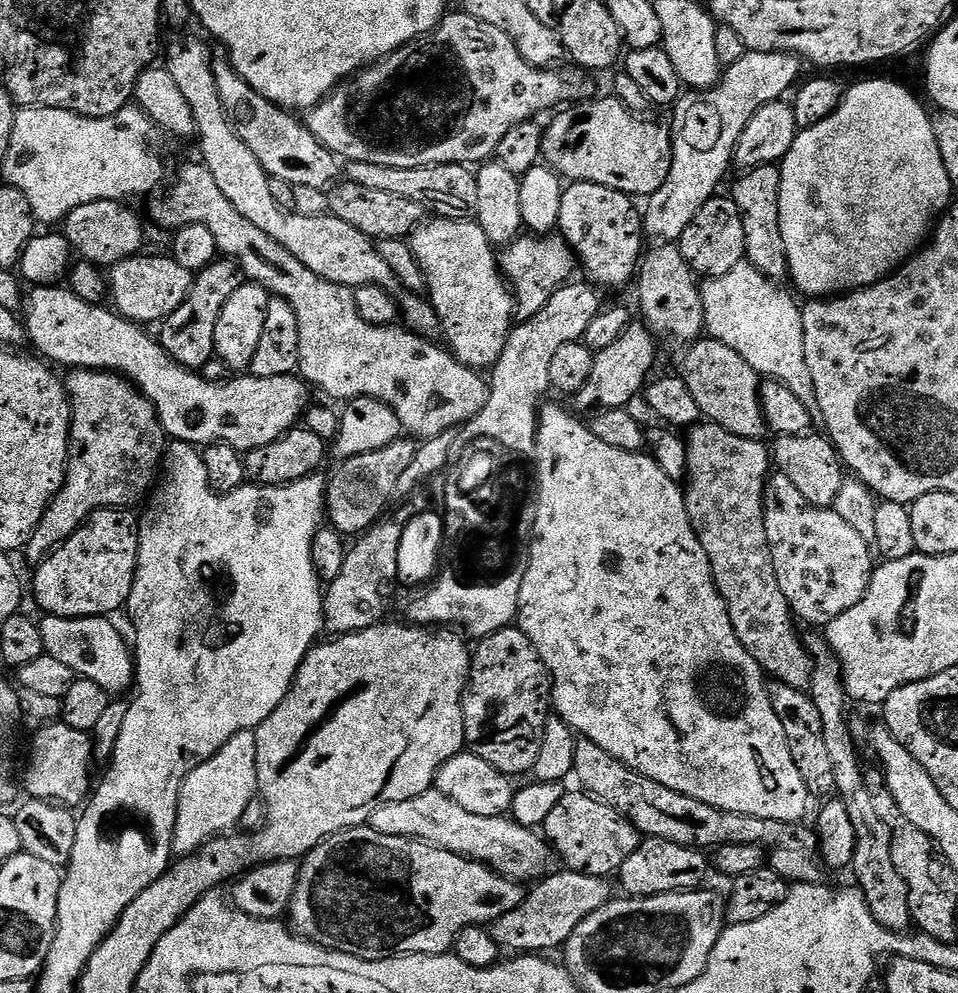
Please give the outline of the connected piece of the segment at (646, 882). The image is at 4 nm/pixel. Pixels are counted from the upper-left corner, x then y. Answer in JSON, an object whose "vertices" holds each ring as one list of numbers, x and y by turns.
{"vertices":[[653,836,641,839,638,850,622,862,618,873,618,884,625,888,629,897,657,896,671,892,690,892,701,887,700,884,710,872,710,860,703,851,690,846,682,846,678,842,666,842,666,838]]}

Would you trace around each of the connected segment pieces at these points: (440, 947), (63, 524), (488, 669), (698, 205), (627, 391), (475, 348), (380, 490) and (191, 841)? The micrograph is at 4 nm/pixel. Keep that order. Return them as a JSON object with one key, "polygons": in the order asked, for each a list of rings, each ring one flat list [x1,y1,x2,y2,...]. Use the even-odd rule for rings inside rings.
{"polygons":[[[370,826,347,828,345,832,327,836,326,839,321,840,317,848,310,850,308,855,299,861,299,866,298,886,294,890,290,909,290,917,292,916,290,924,296,935,303,936,305,940,310,940,313,944,320,944,323,948,329,948,331,952,350,954,363,960,385,960,391,956,442,956,451,953,458,934,462,934,462,930,477,926,491,926,498,918,502,918,502,914,510,914,510,910,514,910,514,906,518,906,526,895,523,883,498,874,486,864,469,860,468,857,459,856,450,850,435,848,432,844,424,844,421,840,378,834,378,830]],[[77,368,66,376,66,387,72,402,72,429,68,443,68,469,64,475,64,485,48,503,42,522,28,539,22,556,32,566,41,564,56,548,74,536,87,520,96,512,105,510,128,510,140,499,153,491,162,467,166,437,164,427,156,413,156,407,142,395,139,388,130,380,115,372,95,372,93,368]],[[509,626,498,630,494,634,483,637,477,644,480,645,471,653,472,669,468,671,468,687,464,689,464,738,467,747,478,758,482,758,482,762,490,762,490,766,494,766,494,770,504,773,509,778,517,778,516,776,522,775,523,772,531,773,534,762,538,762,538,750,542,750,542,738,552,708,552,677,548,674,548,667,542,662,538,650,534,650,534,642,530,642,530,638,526,638,526,634,518,626]],[[747,51,742,59,723,71,721,80,714,87,688,90,681,95,671,109,673,112,672,120,670,119,672,130,670,174,666,174,666,182,662,182,660,189,647,197,645,204,648,205,643,205,642,208,645,237,652,239,653,236,656,242,679,241,686,226,690,226,690,222,698,218,698,210,702,210,702,206,706,206,706,202,710,202,713,196,721,191,720,183,723,182,724,175,734,168,736,143,739,142,747,123,767,103,774,103,775,100,787,97,788,87,790,92,793,85,801,79,800,67,802,67,800,57,790,52]],[[633,322,622,334,622,338,614,342,614,346,606,346,606,350,595,353,594,366,590,369,590,378,586,378,586,386,582,386,582,390,574,393,577,408,575,411,592,414,603,409,627,409,631,405,631,400,635,396,637,399,643,393,653,375,652,367,656,364,656,343,658,343,657,337,647,326]],[[443,218,421,224,410,243,418,266,422,266,427,299,436,307,440,332,449,340,452,355,468,368,491,369,500,361,516,316,516,301,500,272,494,245,472,220]],[[401,438,390,442,390,446,382,446,382,450,370,450,366,454,347,457,341,463,344,465,333,474,332,480,330,476,326,484,326,516,331,527,345,537,352,538,367,532,377,523,387,513,384,511,388,503,394,500,398,481,410,467,410,462,414,462,417,447,415,439]],[[256,733,234,734,214,758,202,762,180,783,178,818,174,826,172,851,177,857,199,852,207,840,217,834,228,834,241,823,247,804,258,796,256,783]]]}

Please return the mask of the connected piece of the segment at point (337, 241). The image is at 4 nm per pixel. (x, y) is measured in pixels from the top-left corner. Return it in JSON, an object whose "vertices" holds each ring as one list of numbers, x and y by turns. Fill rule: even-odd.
{"vertices":[[184,40,181,44,172,44,168,48,167,70,178,82,182,90,182,98,186,98,190,110,194,110,196,119,196,136,200,140,199,159,210,170,218,190,226,194,227,200,234,205,234,210,247,218,258,230,270,234,278,246,286,246,306,270,314,270,318,278,326,278,326,282,334,282,343,288,384,288,396,294,401,291,400,280,386,266,379,247,369,240,366,234,354,230,342,218,331,214,318,218,306,218,294,210,282,208,270,198,268,171,254,158,250,146,238,138,234,126,228,120,222,106,222,98,218,98,218,86,212,73,213,53,208,53,204,44,196,40]]}

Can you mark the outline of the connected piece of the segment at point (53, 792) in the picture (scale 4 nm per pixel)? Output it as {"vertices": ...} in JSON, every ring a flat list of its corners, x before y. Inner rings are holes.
{"vertices":[[53,722,37,727,32,749,28,752,28,769,22,772,22,788,34,800,48,800,66,808,79,809,94,791,92,764,94,765,94,740,89,733,74,730,63,722]]}

